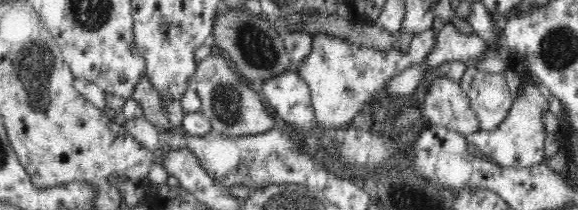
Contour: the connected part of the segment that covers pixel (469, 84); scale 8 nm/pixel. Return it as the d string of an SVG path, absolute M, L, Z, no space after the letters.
M467 68L460 82L470 97L470 105L478 115L480 130L493 131L508 116L512 108L512 94L502 73L482 73Z

